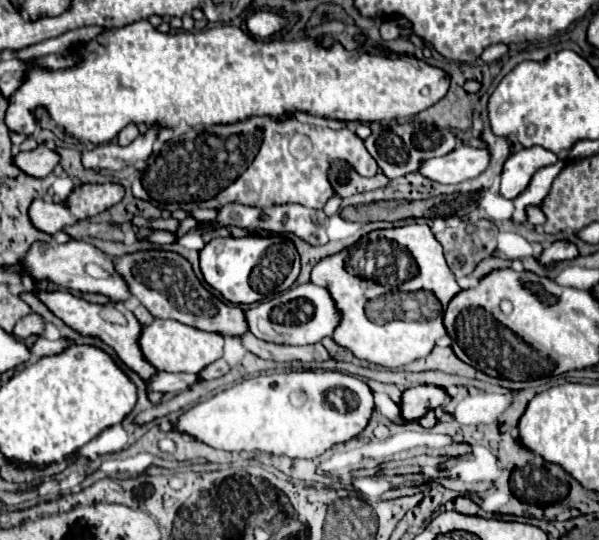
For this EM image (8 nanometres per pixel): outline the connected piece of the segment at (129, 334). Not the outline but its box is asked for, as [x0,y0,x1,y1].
[22,272,156,380]

